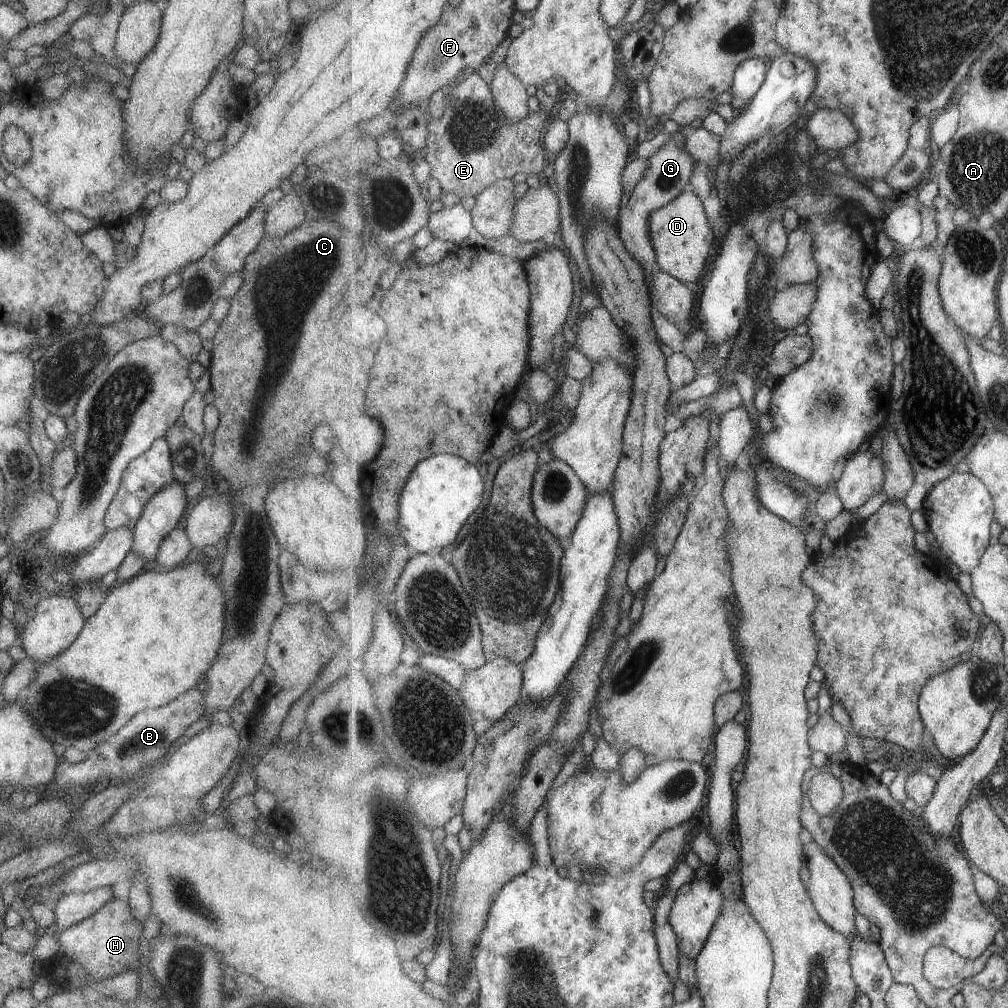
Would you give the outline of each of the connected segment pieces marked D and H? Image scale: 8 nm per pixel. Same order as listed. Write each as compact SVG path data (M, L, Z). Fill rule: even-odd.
M693 191L681 193L675 200L653 212L650 218L650 232L658 254L659 266L683 282L697 282L703 268L707 266L713 248L715 234L711 226L701 198Z
M109 896L91 916L57 931L59 954L77 961L97 981L125 971L136 971L143 960L137 950L142 924L130 911L128 903Z

